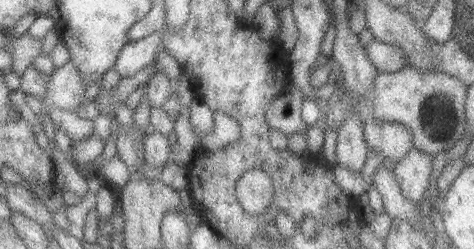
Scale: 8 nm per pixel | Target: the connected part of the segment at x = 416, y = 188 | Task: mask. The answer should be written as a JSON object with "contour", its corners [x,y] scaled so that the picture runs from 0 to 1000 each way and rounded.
{"contour":[[[867,590],[831,655],[827,695],[850,795],[873,815],[890,803],[905,743],[909,647],[901,614]]]}

